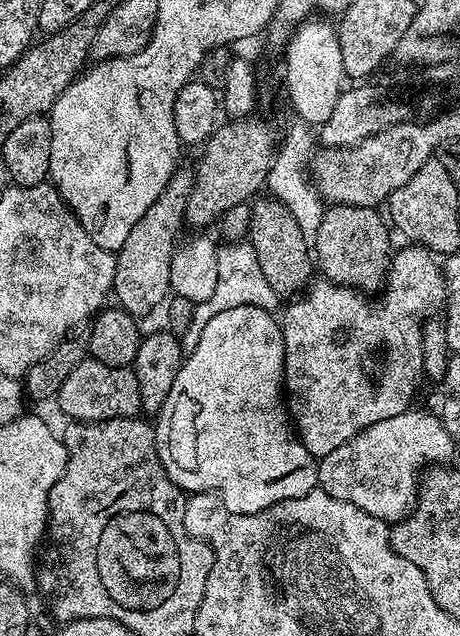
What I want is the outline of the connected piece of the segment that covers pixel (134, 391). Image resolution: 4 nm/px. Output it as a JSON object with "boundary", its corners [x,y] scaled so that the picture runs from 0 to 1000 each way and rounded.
{"boundary":[[[187,563],[163,575],[163,582],[154,583],[124,616],[120,635],[150,653],[152,662],[178,667],[250,657],[298,657],[309,653],[302,601],[293,601],[287,577],[233,575],[200,563]]]}

